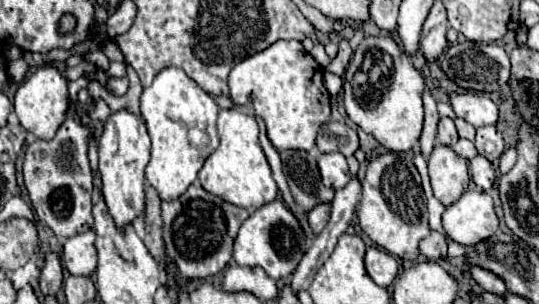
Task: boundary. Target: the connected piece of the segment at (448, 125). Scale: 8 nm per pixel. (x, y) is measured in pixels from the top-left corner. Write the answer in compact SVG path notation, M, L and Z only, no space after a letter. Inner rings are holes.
M441 118L439 122L439 132L437 132L437 142L445 144L445 146L453 146L457 142L457 130L451 118Z

